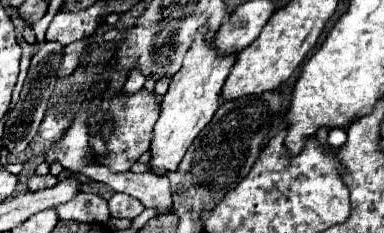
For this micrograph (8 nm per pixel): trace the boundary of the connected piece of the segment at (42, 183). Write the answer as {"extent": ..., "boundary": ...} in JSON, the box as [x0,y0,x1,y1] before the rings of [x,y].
{"extent":[28,174,54,192],"boundary":[[[46,174],[46,176],[30,176],[28,178],[28,190],[30,192],[38,192],[44,188],[52,188],[54,186],[54,176]]]}

